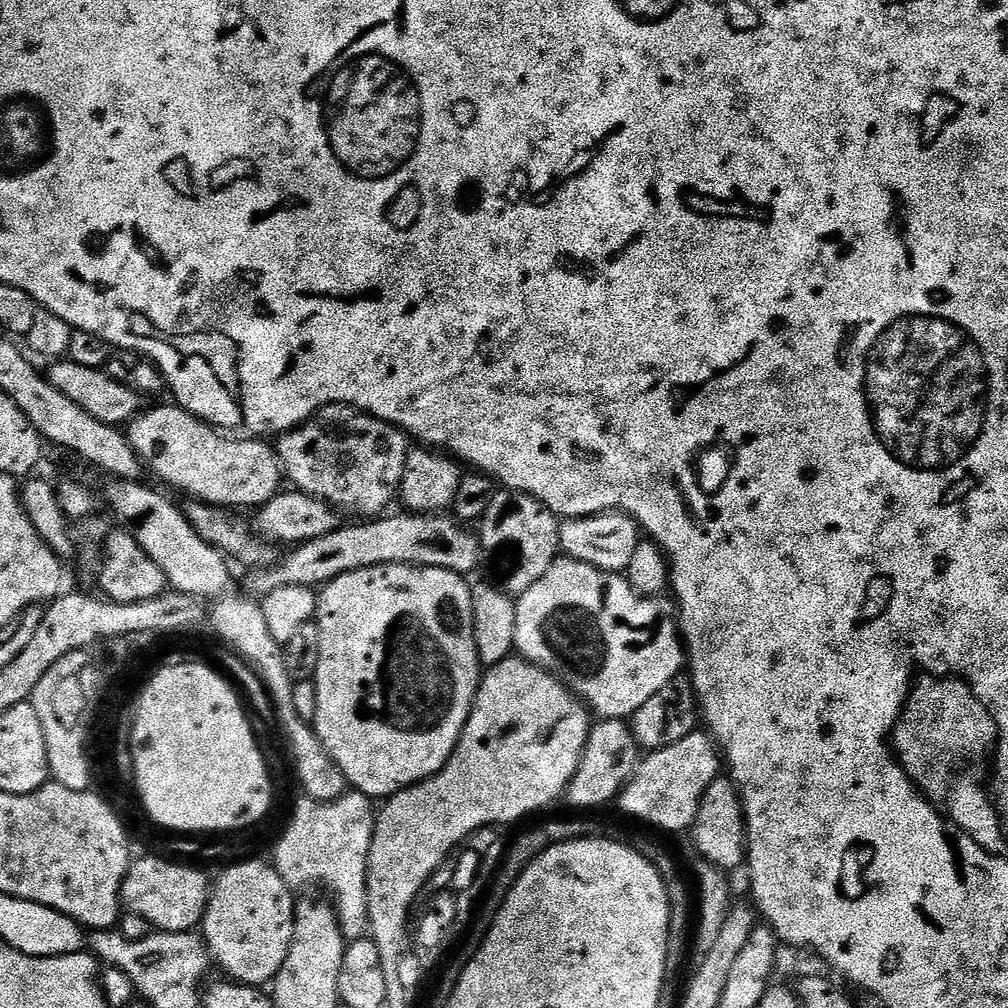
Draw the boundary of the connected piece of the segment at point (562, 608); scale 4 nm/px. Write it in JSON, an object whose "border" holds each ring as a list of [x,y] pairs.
{"border":[[[561,555],[550,566],[550,570],[546,570],[546,574],[542,574],[542,578],[538,578],[538,582],[534,582],[534,586],[530,586],[530,590],[526,590],[516,600],[516,646],[515,651],[519,653],[523,659],[530,664],[539,664],[540,667],[548,669],[553,674],[560,674],[564,664],[577,664],[582,671],[588,676],[576,676],[570,680],[571,691],[575,692],[589,709],[597,717],[605,720],[624,720],[631,718],[649,698],[654,698],[654,694],[658,694],[658,690],[662,690],[662,686],[666,686],[676,676],[681,675],[682,669],[686,664],[686,648],[682,643],[681,633],[678,631],[678,620],[674,615],[674,604],[671,599],[664,600],[663,595],[641,595],[632,588],[626,575],[618,572],[603,572],[600,568],[582,562],[581,560],[573,560],[572,557]]]}

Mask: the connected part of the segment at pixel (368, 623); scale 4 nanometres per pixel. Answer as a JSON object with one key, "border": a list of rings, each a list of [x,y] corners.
{"border":[[[379,564],[376,568],[347,572],[323,585],[318,596],[315,619],[315,623],[320,625],[320,653],[314,677],[317,690],[314,731],[324,749],[328,751],[328,757],[342,770],[345,781],[355,791],[373,798],[391,798],[397,792],[403,792],[404,789],[435,776],[447,764],[456,743],[460,741],[482,679],[482,665],[474,642],[472,588],[464,580],[467,579],[461,573],[445,568],[418,568],[414,564]]]}

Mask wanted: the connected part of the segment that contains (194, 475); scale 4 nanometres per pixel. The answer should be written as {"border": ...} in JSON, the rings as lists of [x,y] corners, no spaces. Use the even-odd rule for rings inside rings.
{"border":[[[171,406],[172,408],[152,408],[140,413],[131,424],[127,425],[126,435],[128,441],[131,442],[133,450],[139,455],[140,459],[149,473],[153,472],[160,480],[165,480],[172,488],[177,488],[180,492],[185,492],[188,498],[201,504],[214,504],[217,508],[225,510],[240,510],[236,508],[253,508],[253,510],[259,509],[268,500],[273,500],[276,497],[276,493],[281,491],[282,488],[282,465],[280,463],[279,456],[276,455],[276,449],[271,443],[265,442],[260,438],[244,438],[248,440],[227,440],[225,433],[219,428],[213,428],[211,424],[205,422],[205,420],[199,420],[194,414],[187,412],[185,408],[179,406]]]}

